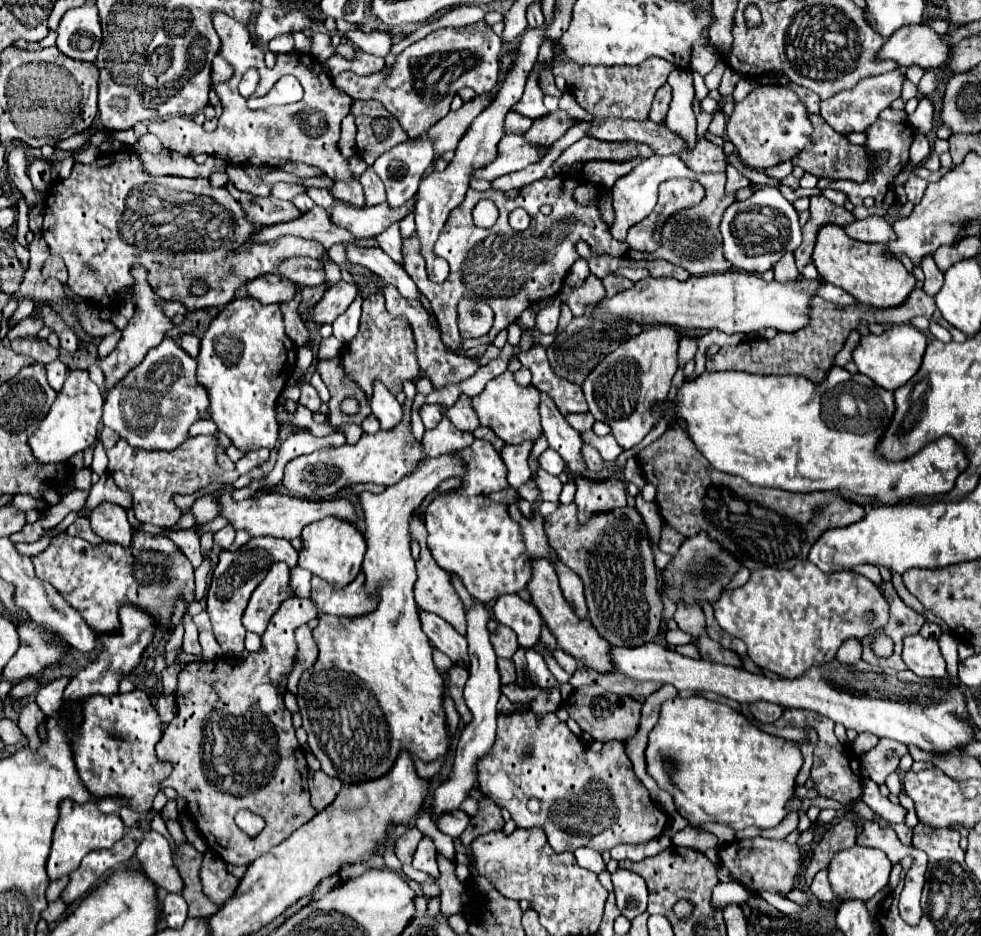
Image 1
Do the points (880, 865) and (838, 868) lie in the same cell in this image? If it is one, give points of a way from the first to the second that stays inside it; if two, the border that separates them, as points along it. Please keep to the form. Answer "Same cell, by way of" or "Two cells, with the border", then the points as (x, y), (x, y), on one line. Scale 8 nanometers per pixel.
Same cell, by way of (858, 867)

